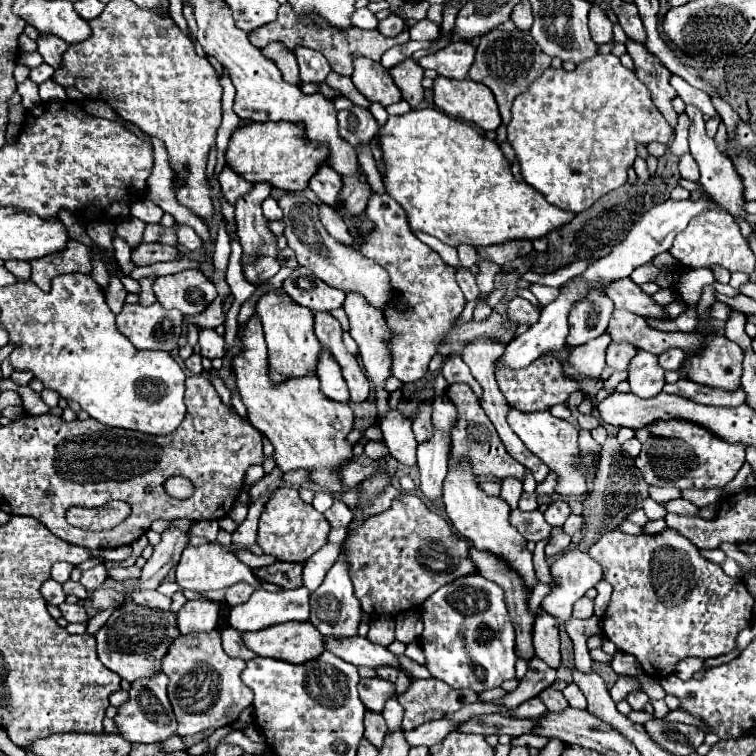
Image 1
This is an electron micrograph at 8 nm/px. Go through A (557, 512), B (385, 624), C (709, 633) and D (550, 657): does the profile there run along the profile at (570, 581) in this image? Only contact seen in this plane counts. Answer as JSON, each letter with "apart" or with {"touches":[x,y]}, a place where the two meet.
{"A":"apart","B":"apart","C":{"touches":[597,562]},"D":{"touches":[552,616]}}

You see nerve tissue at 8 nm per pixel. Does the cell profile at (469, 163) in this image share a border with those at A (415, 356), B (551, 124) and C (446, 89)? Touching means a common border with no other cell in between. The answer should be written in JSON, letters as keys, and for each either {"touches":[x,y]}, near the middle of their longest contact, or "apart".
{"A":{"touches":[402,207]},"B":{"touches":[546,198]},"C":{"touches":[460,120]}}

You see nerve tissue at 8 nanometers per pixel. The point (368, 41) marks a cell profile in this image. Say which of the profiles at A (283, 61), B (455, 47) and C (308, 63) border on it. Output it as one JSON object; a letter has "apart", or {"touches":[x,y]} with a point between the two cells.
{"A":{"touches":[278,41]},"B":"apart","C":{"touches":[318,51]}}

